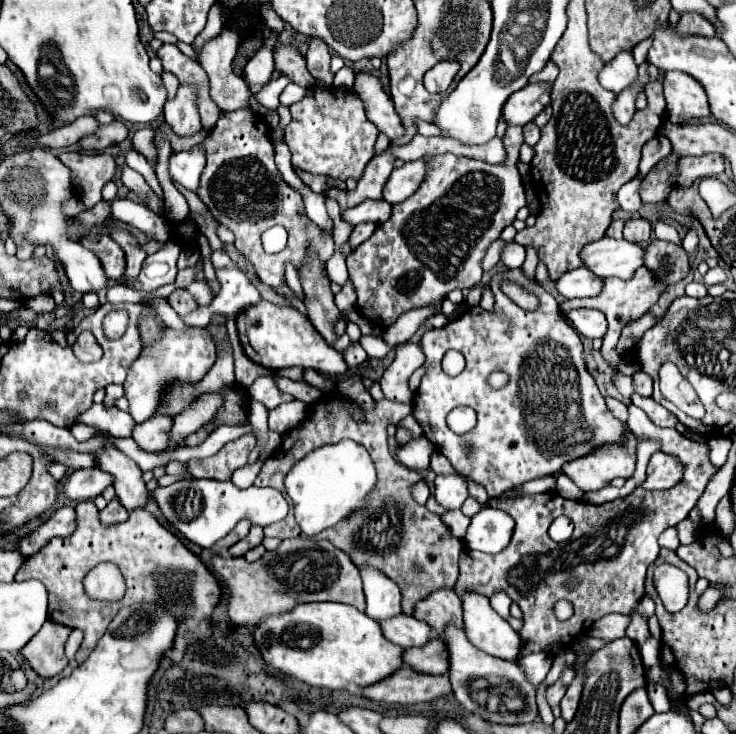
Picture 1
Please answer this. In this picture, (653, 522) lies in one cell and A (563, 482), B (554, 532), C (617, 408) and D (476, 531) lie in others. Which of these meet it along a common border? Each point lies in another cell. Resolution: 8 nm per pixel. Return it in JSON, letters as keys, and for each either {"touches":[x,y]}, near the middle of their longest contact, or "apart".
{"A":{"touches":[567,497]},"B":{"touches":[571,533]},"C":{"touches":[628,413]},"D":{"touches":[510,538]}}

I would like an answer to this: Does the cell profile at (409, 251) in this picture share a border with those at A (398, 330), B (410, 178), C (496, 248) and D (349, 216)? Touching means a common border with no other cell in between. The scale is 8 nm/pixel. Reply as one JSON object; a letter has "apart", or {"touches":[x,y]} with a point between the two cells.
{"A":{"touches":[410,310]},"B":{"touches":[419,185]},"C":{"touches":[485,253]},"D":{"touches":[388,218]}}

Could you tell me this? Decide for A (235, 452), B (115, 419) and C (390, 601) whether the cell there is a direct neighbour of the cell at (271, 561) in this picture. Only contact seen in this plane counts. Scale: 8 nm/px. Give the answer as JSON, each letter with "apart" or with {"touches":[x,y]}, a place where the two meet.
{"A":"apart","B":"apart","C":{"touches":[362,589]}}

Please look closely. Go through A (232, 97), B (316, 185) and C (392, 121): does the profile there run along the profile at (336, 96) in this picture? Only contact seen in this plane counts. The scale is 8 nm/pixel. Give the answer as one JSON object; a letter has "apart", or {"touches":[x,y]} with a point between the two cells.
{"A":"apart","B":{"touches":[321,174]},"C":{"touches":[365,111]}}

